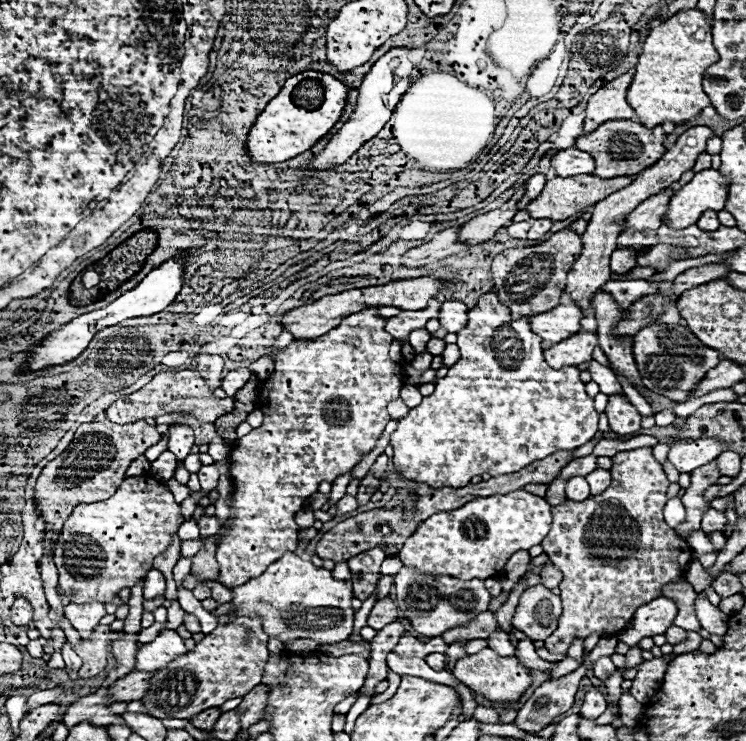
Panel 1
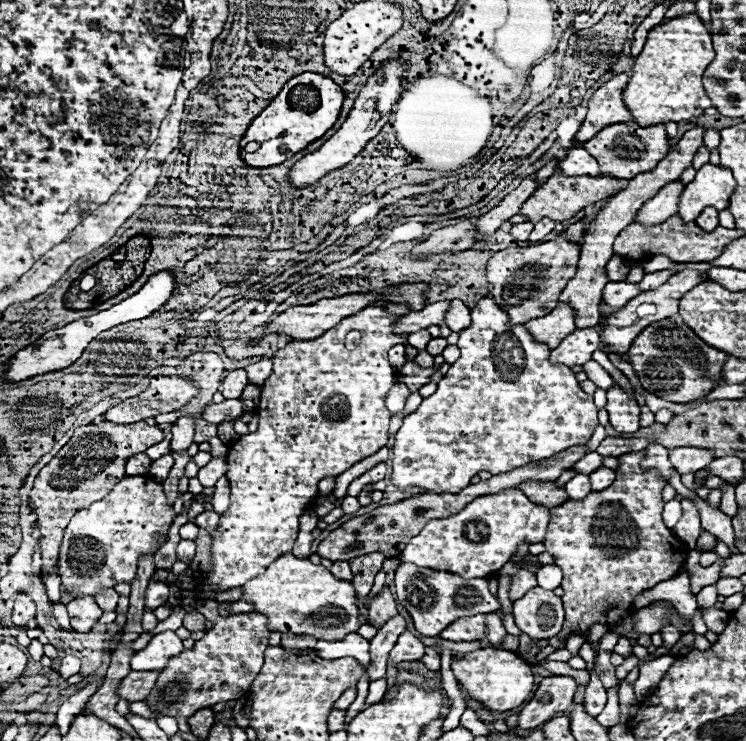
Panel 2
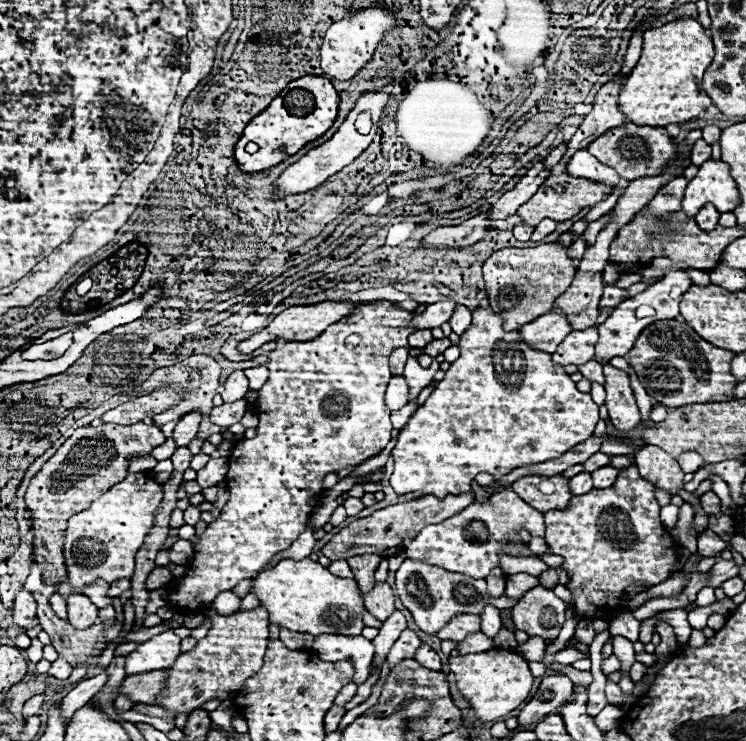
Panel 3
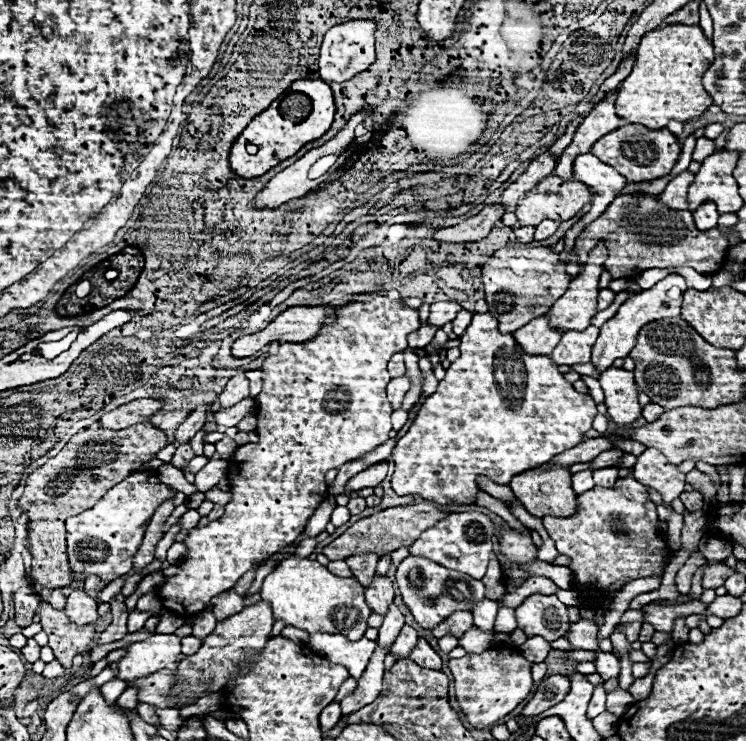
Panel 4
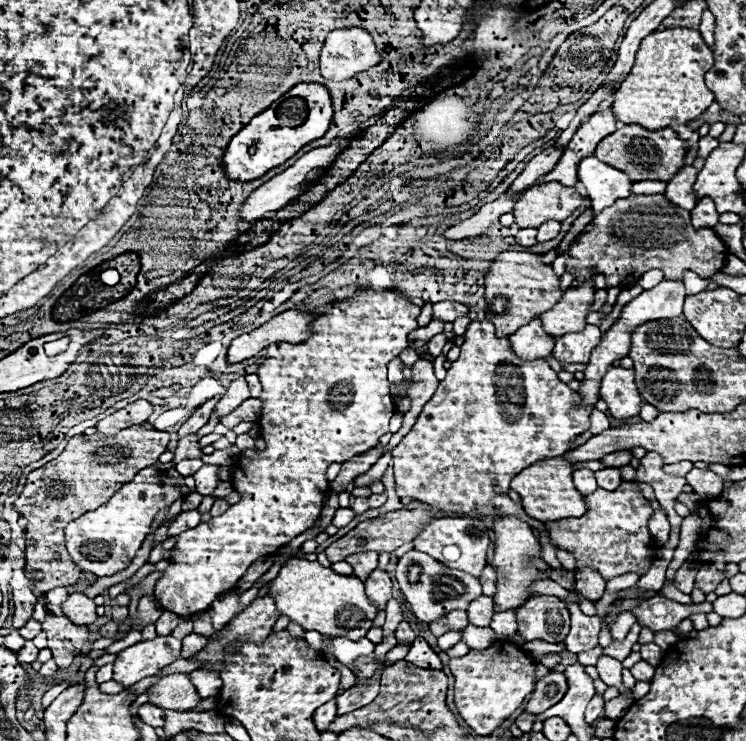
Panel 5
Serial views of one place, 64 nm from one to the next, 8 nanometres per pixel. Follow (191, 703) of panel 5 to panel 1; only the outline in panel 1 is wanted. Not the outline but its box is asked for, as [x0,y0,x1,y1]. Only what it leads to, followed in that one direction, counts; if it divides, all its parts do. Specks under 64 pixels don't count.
[108,670,152,702]

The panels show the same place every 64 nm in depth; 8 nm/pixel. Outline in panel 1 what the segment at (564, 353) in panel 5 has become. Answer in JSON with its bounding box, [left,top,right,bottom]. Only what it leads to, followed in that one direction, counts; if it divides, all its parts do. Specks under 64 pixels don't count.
[544,330,598,368]

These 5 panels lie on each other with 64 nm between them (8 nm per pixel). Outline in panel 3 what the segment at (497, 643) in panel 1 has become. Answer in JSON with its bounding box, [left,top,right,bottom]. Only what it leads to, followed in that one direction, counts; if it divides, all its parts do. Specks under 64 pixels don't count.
[480,606,502,638]

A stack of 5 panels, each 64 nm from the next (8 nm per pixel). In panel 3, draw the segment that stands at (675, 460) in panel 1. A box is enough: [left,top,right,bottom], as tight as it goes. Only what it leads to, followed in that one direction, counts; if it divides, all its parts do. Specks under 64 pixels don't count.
[676,452,706,474]

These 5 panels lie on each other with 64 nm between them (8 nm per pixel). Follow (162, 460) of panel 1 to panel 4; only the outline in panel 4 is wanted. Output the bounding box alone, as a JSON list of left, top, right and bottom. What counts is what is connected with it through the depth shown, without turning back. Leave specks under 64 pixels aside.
[156,463,197,496]

